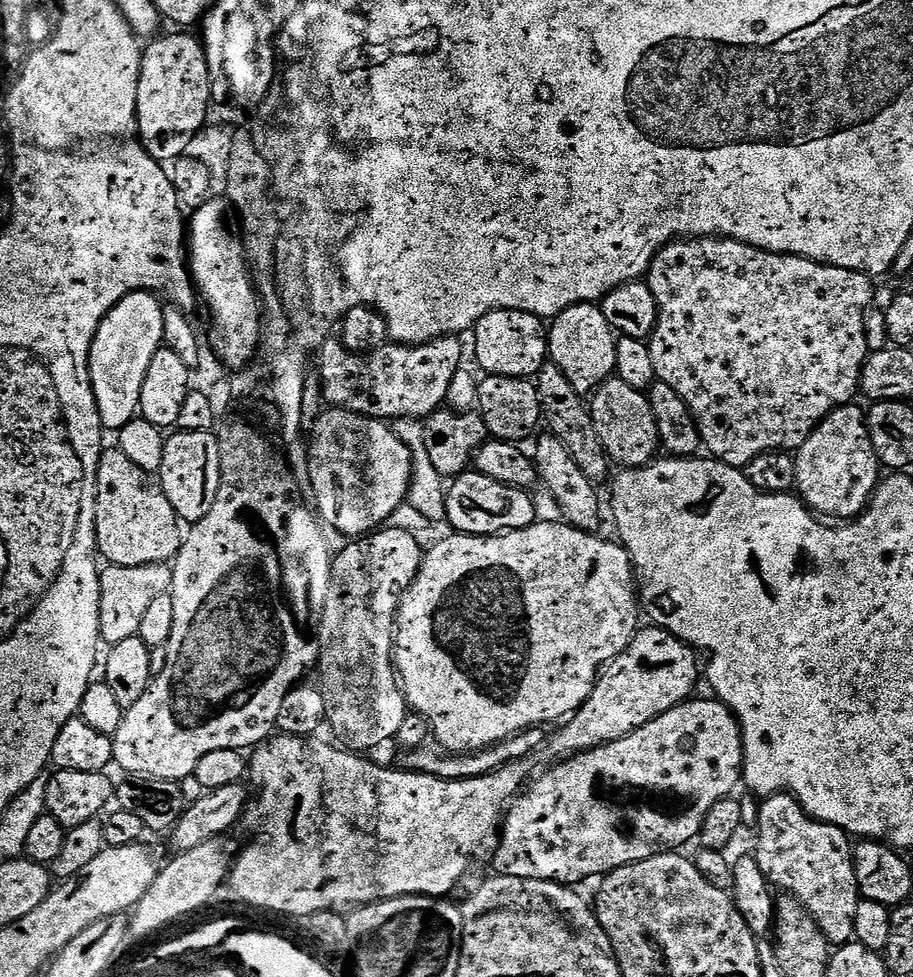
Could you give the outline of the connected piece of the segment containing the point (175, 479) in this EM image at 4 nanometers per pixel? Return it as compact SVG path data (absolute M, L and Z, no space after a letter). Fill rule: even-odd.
M177 431L175 434L167 437L164 445L164 466L162 475L158 483L164 487L164 493L170 502L177 506L192 503L193 508L179 509L180 519L184 522L195 522L204 517L205 511L211 508L216 501L216 496L220 493L220 444L217 437L212 434L201 434L199 432ZM181 452L182 455L188 456L179 464L178 461L172 460Z

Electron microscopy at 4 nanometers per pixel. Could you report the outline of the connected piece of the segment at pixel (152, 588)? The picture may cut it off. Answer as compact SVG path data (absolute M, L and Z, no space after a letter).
M147 564L146 566L105 567L100 573L100 638L105 645L126 642L126 638L141 635L140 627L148 611L156 604L160 595L172 586L172 568L168 564Z

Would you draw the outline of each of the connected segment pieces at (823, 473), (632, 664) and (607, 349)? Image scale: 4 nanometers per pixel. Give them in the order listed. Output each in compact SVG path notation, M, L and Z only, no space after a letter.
M852 410L841 411L827 425L828 433L812 452L808 476L801 475L798 480L799 491L804 491L803 499L813 511L821 517L837 516L840 522L851 522L863 516L873 503L872 495L875 492L877 495L882 484L880 456L876 453L865 413L848 411Z
M660 628L641 631L620 657L620 669L609 678L608 684L601 683L580 711L563 725L565 728L553 740L551 737L550 748L552 744L556 758L577 756L579 752L588 752L629 736L654 722L654 718L674 710L695 693L692 691L700 680L697 649Z
M599 303L578 304L568 309L559 321L560 329L554 332L550 356L561 372L573 382L603 385L613 379L619 362L618 332L609 313L600 309Z

